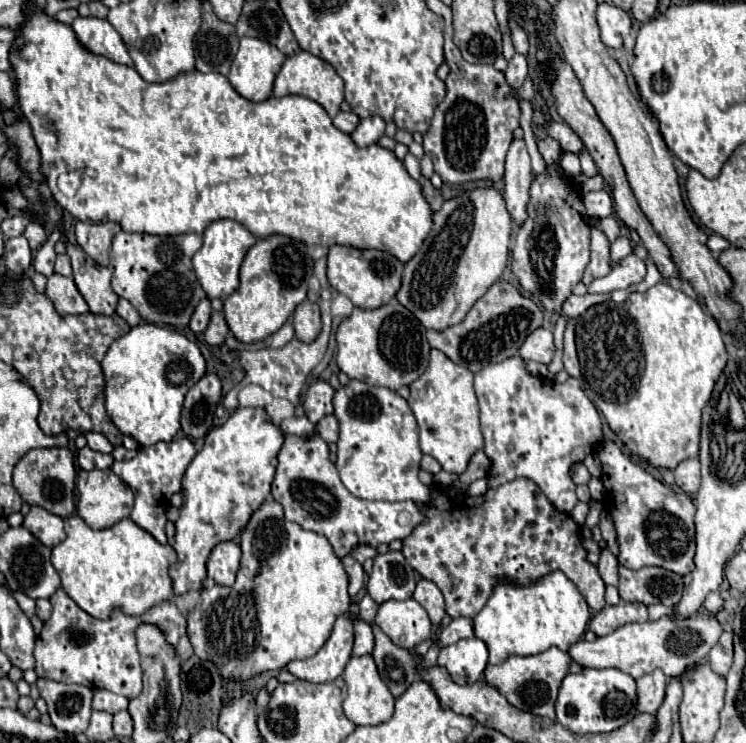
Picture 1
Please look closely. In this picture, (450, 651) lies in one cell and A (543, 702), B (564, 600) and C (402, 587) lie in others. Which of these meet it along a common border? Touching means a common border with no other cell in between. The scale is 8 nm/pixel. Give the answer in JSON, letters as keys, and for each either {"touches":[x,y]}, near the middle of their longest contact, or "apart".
{"A":{"touches":[483,672]},"B":{"touches":[485,645]},"C":"apart"}

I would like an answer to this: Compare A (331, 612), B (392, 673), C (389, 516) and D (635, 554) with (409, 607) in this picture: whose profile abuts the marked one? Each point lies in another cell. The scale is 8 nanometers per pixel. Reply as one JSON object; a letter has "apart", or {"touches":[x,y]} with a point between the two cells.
{"A":"apart","B":{"touches":[390,638]},"C":"apart","D":"apart"}

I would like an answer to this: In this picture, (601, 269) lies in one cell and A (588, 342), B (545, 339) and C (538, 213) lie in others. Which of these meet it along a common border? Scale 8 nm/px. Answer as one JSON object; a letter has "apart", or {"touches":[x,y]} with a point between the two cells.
{"A":"apart","B":"apart","C":{"touches":[589,252]}}

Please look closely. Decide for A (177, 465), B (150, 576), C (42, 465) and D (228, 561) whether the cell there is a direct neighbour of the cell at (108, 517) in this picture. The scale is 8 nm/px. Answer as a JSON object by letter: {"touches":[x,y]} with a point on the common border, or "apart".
{"A":{"touches":[128,486]},"B":{"touches":[95,528]},"C":{"touches":[76,493]},"D":"apart"}

